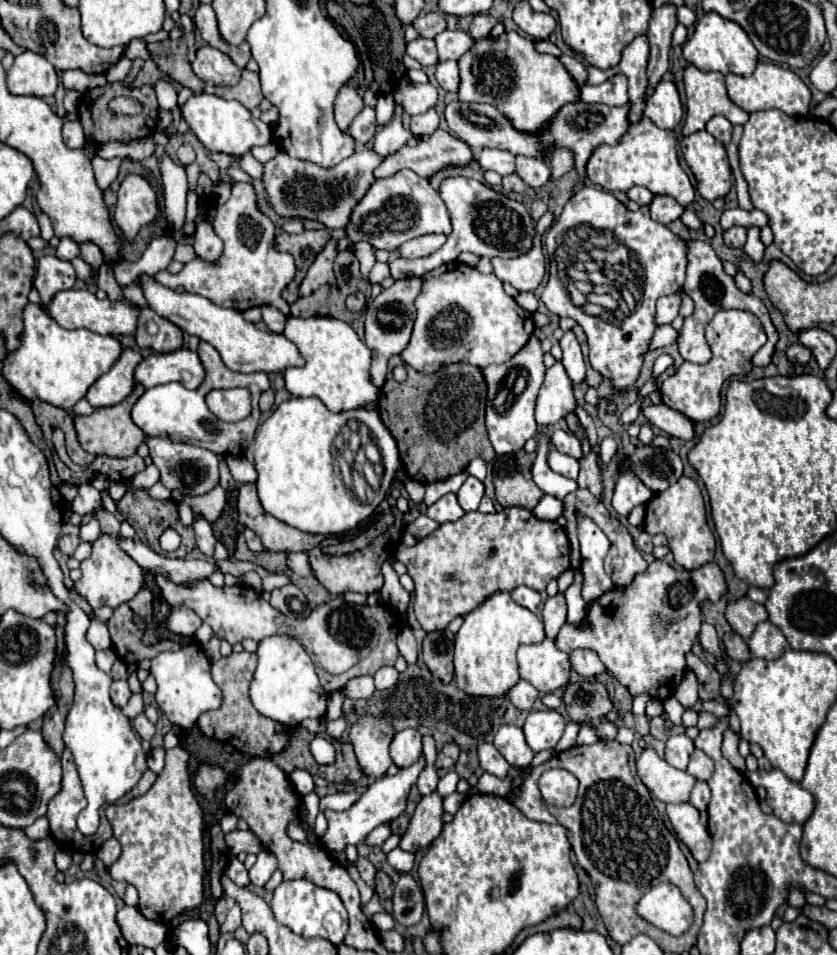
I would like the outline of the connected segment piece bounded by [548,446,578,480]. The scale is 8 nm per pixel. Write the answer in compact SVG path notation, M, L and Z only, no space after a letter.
M554 446L550 448L550 456L548 456L548 464L554 472L566 476L566 478L578 478L578 460L572 456L564 456L560 452L554 450Z

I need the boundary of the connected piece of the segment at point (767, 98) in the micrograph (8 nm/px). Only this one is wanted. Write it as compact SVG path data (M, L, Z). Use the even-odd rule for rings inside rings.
M760 62L756 66L756 72L748 78L728 74L726 76L726 88L730 100L740 106L744 112L758 112L758 110L768 110L768 108L778 108L788 116L808 116L810 110L810 90L808 86L800 80L800 76L788 68L782 68L774 62Z

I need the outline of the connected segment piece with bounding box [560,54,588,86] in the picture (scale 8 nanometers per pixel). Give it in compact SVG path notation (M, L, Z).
M562 54L562 56L560 56L560 62L562 62L564 68L570 72L570 76L576 80L578 86L584 86L584 84L588 82L588 72L586 72L584 64L580 64L576 58Z

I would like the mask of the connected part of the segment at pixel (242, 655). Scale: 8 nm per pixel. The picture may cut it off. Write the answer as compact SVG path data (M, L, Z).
M242 650L238 654L232 652L230 656L220 658L218 662L212 662L212 678L222 690L224 704L214 712L200 714L198 724L206 736L214 736L216 740L228 742L246 756L270 758L274 754L280 754L290 744L292 730L282 726L280 722L274 722L274 720L258 714L258 710L252 706L250 696L248 696L248 686L254 676L254 670L256 670L256 660L258 660L256 654Z

